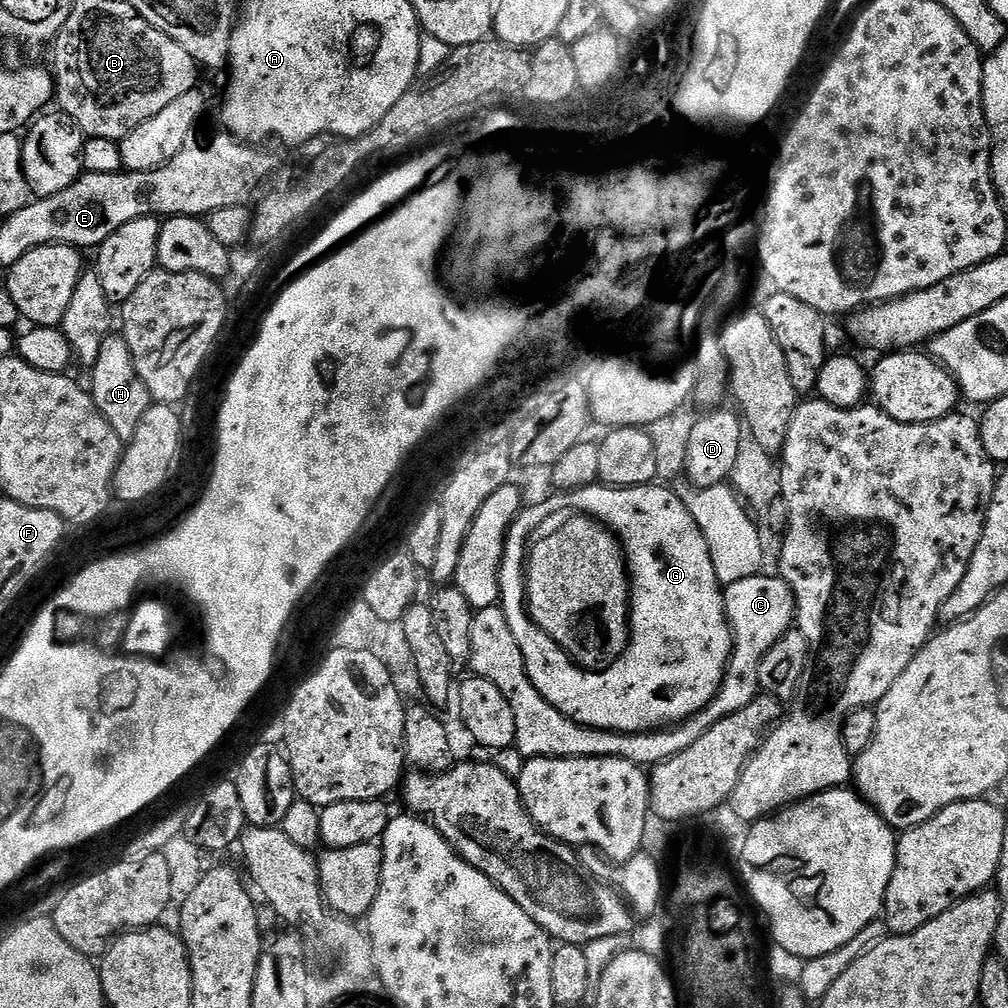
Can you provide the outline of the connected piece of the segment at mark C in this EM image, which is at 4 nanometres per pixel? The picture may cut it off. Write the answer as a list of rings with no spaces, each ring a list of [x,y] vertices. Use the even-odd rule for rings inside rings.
[[[764,575],[742,578],[742,582],[734,582],[723,589],[724,613],[732,628],[732,657],[728,660],[724,680],[718,694],[702,711],[663,730],[625,733],[585,728],[550,706],[550,702],[546,702],[538,690],[534,690],[526,674],[522,650],[518,650],[518,642],[514,642],[514,636],[506,626],[504,611],[498,606],[481,608],[473,615],[468,664],[475,675],[486,678],[486,682],[494,682],[494,686],[502,690],[502,698],[510,702],[516,727],[514,747],[521,756],[613,756],[631,764],[655,766],[674,758],[674,754],[682,754],[682,750],[694,746],[694,742],[698,742],[698,738],[702,738],[710,726],[722,722],[722,718],[730,718],[730,714],[738,714],[738,710],[743,710],[756,700],[760,660],[770,646],[774,646],[774,642],[793,631],[796,619],[796,603],[788,584],[779,575]]]

